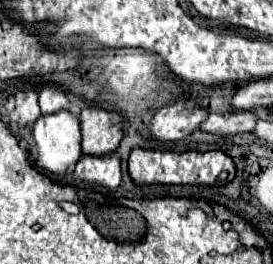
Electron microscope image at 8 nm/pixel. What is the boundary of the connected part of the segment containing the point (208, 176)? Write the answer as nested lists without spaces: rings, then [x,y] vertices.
[[[135,148],[129,156],[129,176],[135,184],[227,184],[235,178],[235,162],[221,150],[211,152],[161,152]]]

